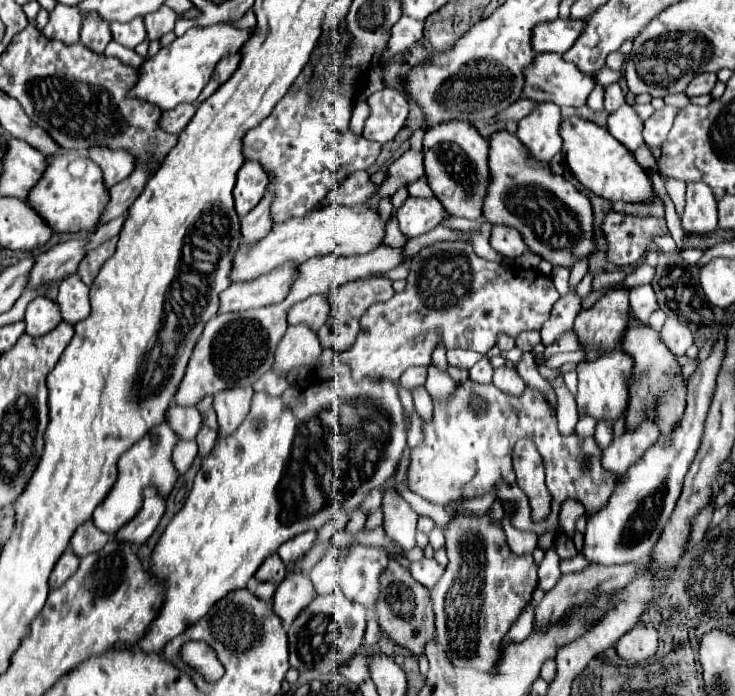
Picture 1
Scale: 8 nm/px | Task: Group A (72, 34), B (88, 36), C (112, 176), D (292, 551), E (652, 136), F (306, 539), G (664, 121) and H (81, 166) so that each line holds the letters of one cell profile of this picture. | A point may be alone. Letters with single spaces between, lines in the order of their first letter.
A
B
C
D F
E G
H

